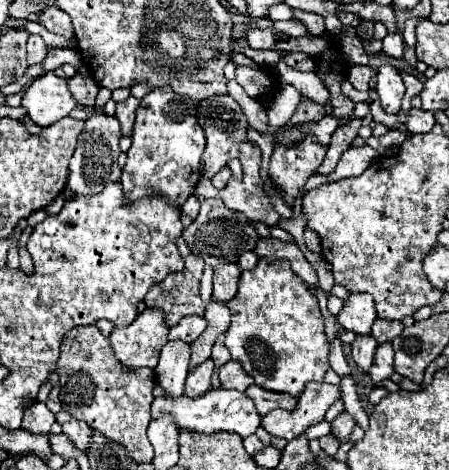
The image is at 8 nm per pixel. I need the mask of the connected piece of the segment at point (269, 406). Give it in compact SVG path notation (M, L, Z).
M250 385L246 391L244 391L256 405L258 413L264 417L266 413L270 413L272 409L294 409L296 405L296 397L290 397L288 393L270 393L258 385Z

